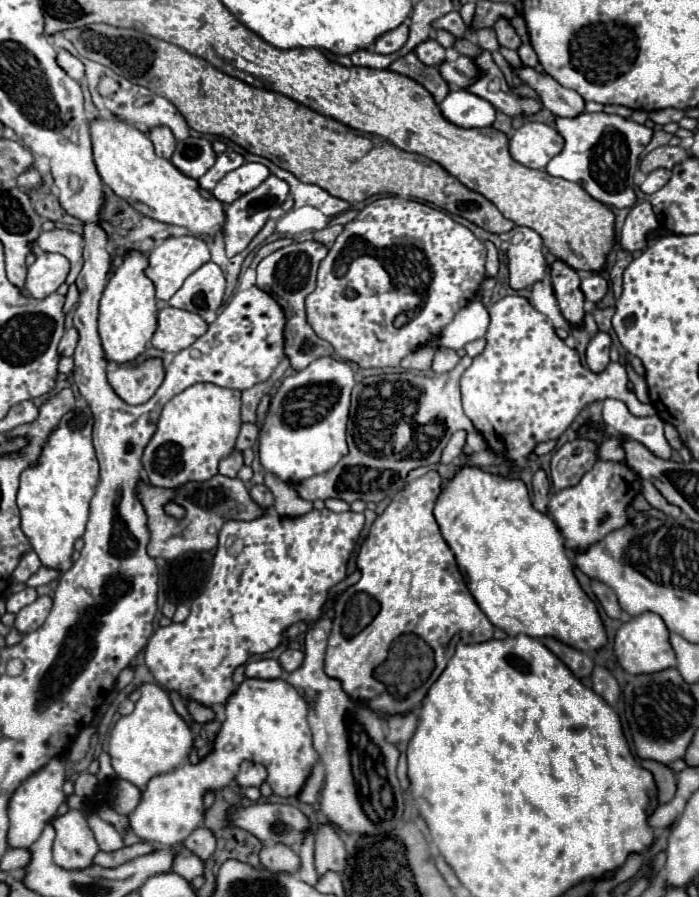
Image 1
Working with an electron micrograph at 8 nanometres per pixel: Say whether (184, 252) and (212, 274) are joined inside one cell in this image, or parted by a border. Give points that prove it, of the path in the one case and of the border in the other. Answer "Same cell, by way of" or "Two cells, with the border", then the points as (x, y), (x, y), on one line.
Two cells, with the border (168, 301), (183, 286), (185, 280), (193, 272), (199, 270), (203, 264), (211, 261)

